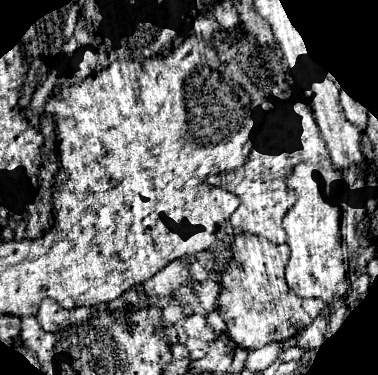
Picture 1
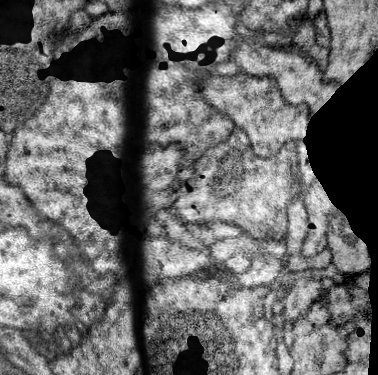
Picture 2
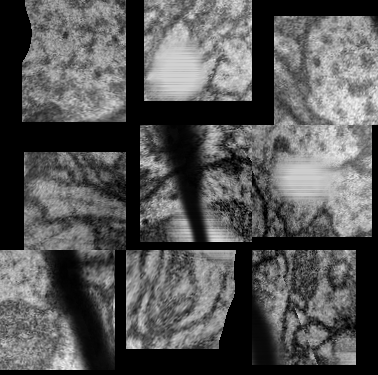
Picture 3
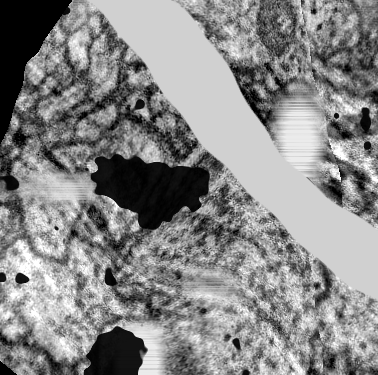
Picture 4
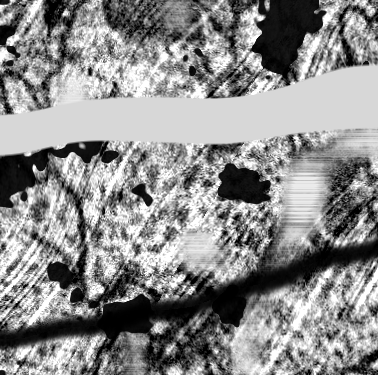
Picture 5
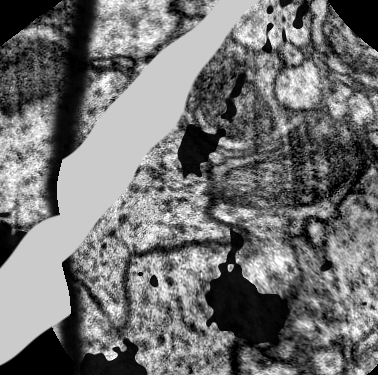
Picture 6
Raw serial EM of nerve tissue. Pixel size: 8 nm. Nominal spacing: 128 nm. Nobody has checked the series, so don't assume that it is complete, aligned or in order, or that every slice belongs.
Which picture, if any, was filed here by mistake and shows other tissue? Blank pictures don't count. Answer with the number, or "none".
none

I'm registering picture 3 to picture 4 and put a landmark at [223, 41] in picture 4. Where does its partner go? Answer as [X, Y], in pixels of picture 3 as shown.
[246, 133]

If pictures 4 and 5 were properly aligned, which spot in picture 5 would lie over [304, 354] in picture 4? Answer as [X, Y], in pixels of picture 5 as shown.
[68, 196]

